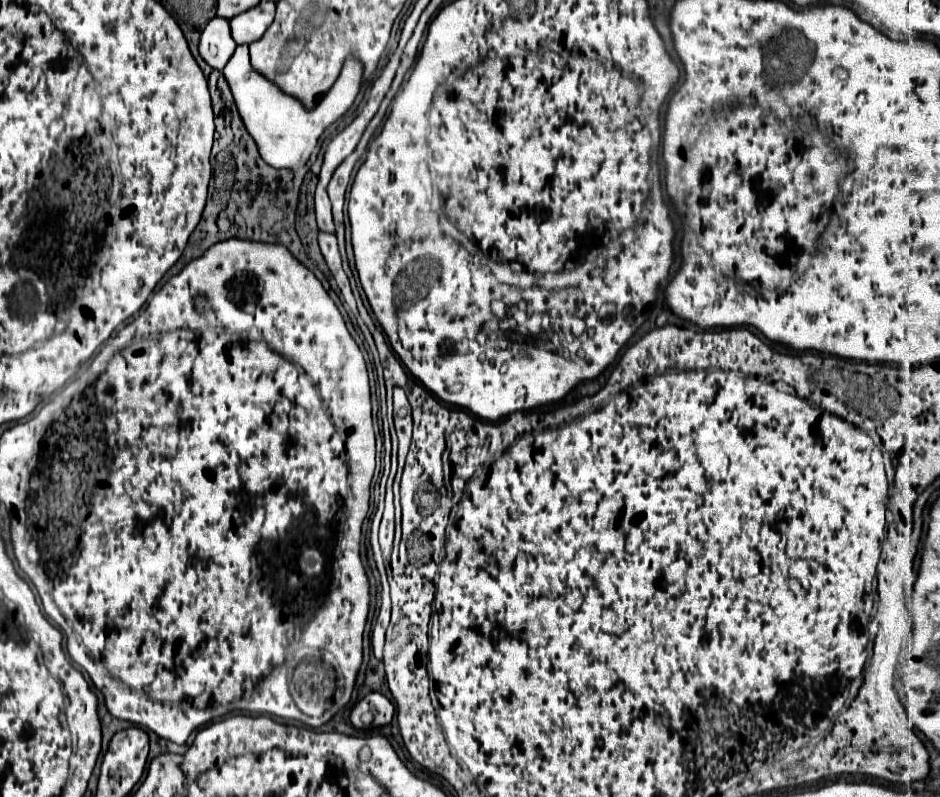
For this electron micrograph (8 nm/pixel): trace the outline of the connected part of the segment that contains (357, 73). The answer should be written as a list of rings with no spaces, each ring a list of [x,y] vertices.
[[[248,45],[236,47],[234,55],[230,57],[230,61],[222,69],[222,73],[232,89],[234,101],[238,105],[240,117],[242,117],[248,133],[258,143],[262,159],[274,169],[294,169],[308,161],[308,157],[312,155],[312,151],[318,143],[318,137],[324,133],[324,129],[350,109],[350,105],[354,103],[354,99],[360,91],[360,85],[362,85],[364,65],[354,55],[348,55],[346,63],[340,71],[340,77],[330,87],[330,91],[322,97],[322,103],[316,105],[314,109],[302,109],[302,101],[294,101],[294,97],[286,97],[286,93],[282,93],[282,89],[278,89],[272,81],[266,81],[266,77],[262,77],[262,73],[254,73],[254,69],[250,65]]]

